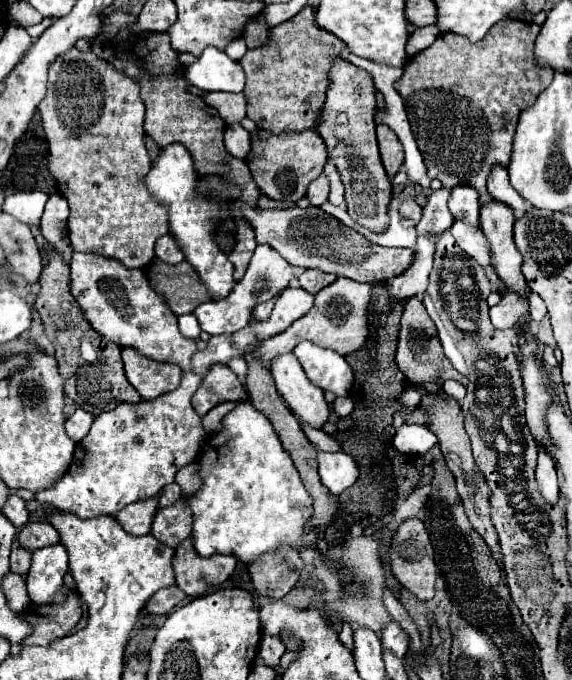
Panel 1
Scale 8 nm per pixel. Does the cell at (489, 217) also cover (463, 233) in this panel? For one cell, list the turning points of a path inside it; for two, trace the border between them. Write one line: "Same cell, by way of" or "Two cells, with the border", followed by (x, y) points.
Two cells, with the border (479, 227), (484, 231), (486, 238), (489, 240), (496, 272), (499, 274), (502, 282), (508, 287), (508, 291)

